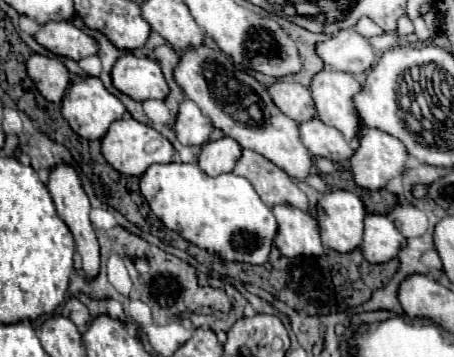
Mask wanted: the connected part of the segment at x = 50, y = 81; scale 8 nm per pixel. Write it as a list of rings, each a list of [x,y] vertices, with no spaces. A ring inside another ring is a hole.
[[[31,55],[25,67],[27,67],[27,75],[33,79],[39,93],[49,101],[59,103],[69,83],[69,71],[65,69],[65,65],[45,55]]]

